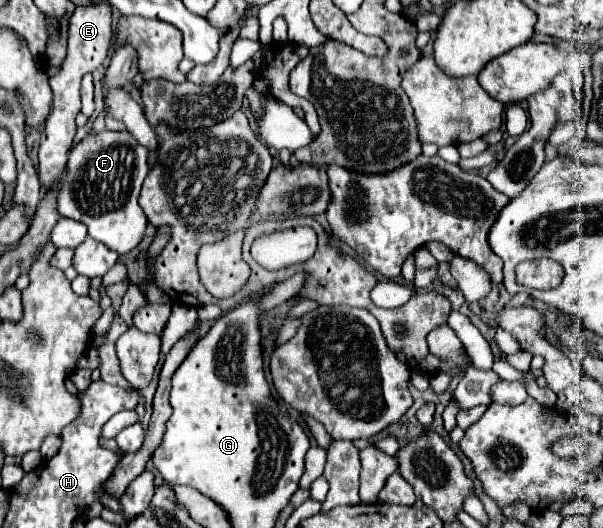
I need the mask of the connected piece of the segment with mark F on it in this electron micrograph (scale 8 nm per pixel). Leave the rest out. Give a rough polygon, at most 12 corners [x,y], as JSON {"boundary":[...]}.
{"boundary":[[86,134],[68,154],[60,216],[120,256],[146,232],[148,150]]}

